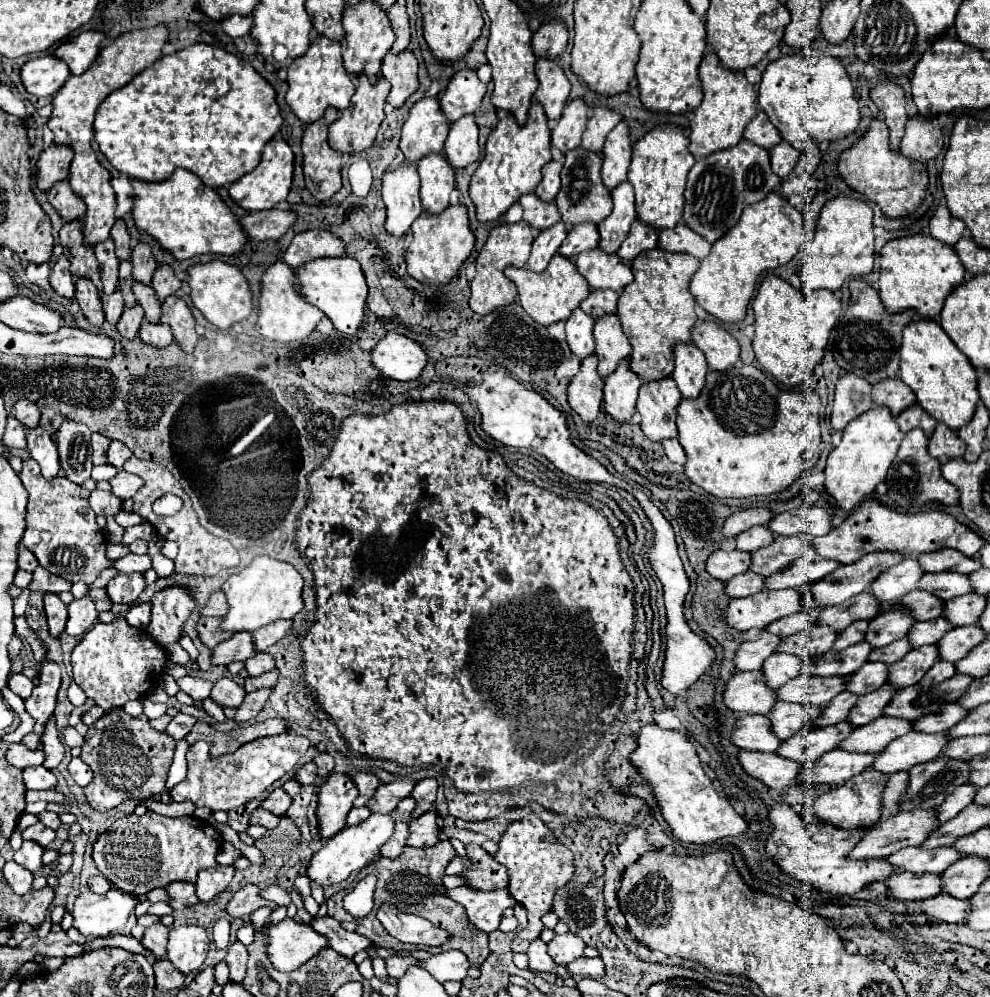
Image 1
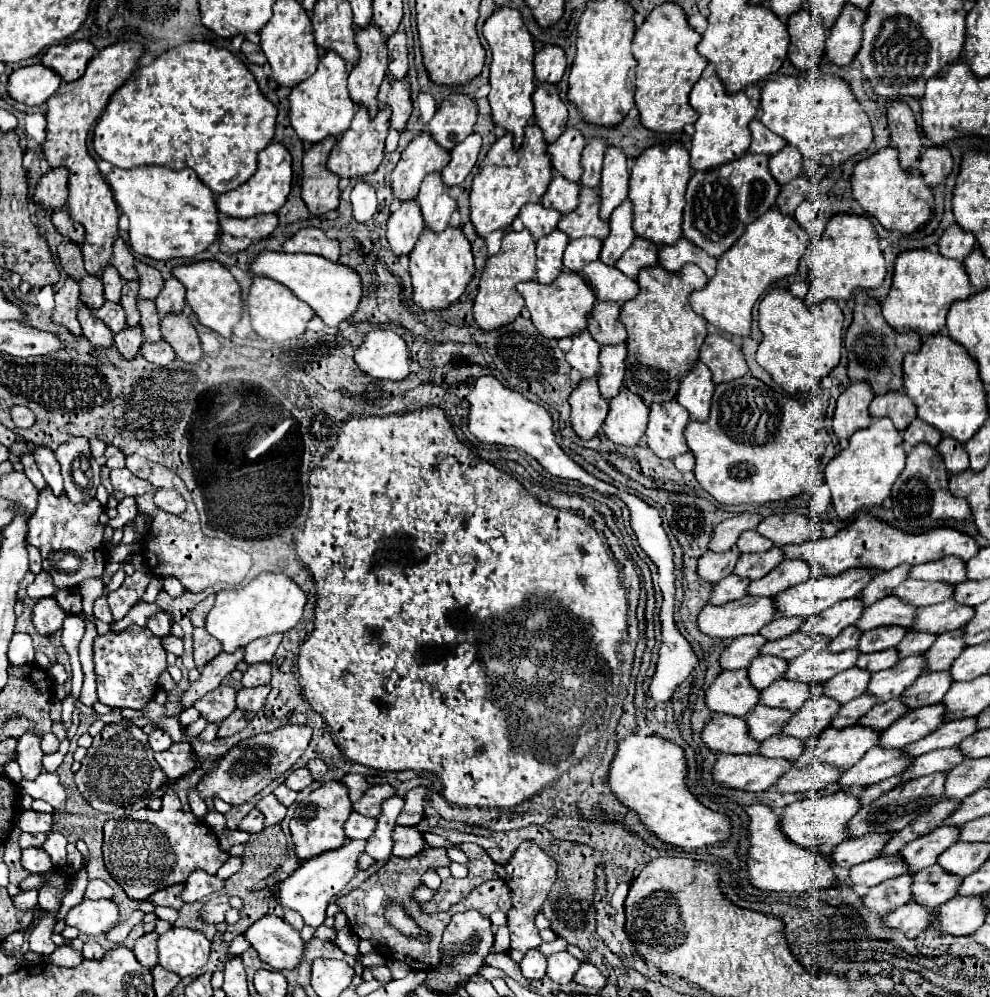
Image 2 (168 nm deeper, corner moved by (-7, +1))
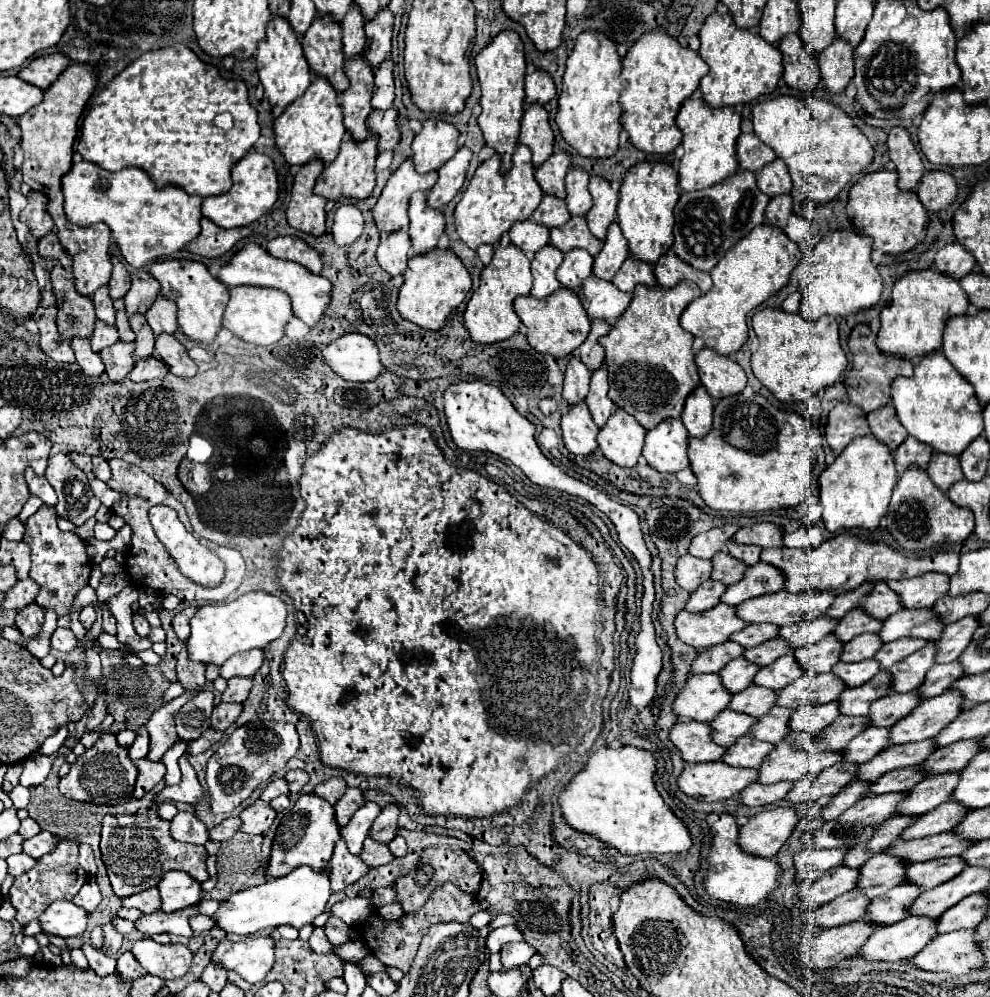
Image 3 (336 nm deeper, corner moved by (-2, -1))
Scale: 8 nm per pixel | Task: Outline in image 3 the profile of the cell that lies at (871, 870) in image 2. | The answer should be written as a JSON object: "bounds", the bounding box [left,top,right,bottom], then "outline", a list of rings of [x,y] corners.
{"bounds":[797,866,859,908],"outline":[[[847,866],[831,868],[831,872],[825,872],[819,880],[801,880],[797,886],[797,896],[809,908],[817,908],[841,896],[843,892],[853,890],[857,878],[859,878],[859,870],[851,870]]]}

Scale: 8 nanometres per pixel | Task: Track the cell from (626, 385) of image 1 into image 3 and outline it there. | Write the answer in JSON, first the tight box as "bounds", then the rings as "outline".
{"bounds":[597,408,645,468],"outline":[[[621,408],[609,418],[605,428],[601,428],[597,436],[603,456],[623,468],[633,468],[637,464],[643,440],[645,430],[639,426],[639,422],[635,422],[633,416],[629,416]]]}

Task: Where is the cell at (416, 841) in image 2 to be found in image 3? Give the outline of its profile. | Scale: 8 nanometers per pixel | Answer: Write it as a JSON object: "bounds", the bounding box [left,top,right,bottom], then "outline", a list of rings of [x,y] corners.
{"bounds":[359,838,393,868],"outline":[[[367,838],[363,842],[363,852],[359,854],[359,858],[369,866],[369,868],[377,868],[381,864],[389,864],[393,860],[393,854],[389,852],[387,844],[379,844],[371,838]]]}

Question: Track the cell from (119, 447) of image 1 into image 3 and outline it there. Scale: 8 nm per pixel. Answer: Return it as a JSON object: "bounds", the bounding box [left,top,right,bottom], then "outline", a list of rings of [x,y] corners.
{"bounds":[93,456,111,482],"outline":[[[93,456],[93,474],[95,478],[107,482],[111,478],[111,470],[109,470],[109,462],[101,456]]]}

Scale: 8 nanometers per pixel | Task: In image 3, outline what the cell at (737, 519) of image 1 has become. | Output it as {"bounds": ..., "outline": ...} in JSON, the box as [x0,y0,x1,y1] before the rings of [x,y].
{"bounds":[689,524,739,558],"outline":[[[725,524],[723,528],[713,528],[709,532],[703,532],[699,536],[695,536],[689,544],[689,554],[695,558],[713,558],[715,552],[719,552],[719,548],[731,540],[731,536],[739,530],[739,526],[735,524]]]}

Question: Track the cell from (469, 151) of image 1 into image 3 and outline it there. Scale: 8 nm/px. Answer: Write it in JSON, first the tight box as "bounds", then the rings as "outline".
{"bounds":[427,148,471,210],"outline":[[[459,148],[457,154],[439,168],[439,172],[437,172],[439,178],[437,178],[435,186],[427,192],[429,208],[441,210],[445,204],[449,204],[457,196],[457,192],[461,190],[461,186],[465,182],[469,160],[471,160],[471,150]]]}

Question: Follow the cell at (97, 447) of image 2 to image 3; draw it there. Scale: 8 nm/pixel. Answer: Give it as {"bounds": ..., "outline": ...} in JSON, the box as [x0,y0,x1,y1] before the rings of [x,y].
{"bounds":[69,452,93,474],"outline":[[[73,452],[73,454],[69,454],[69,458],[71,458],[71,462],[73,462],[77,468],[81,468],[85,474],[91,474],[91,468],[93,468],[93,464],[91,464],[91,456]]]}

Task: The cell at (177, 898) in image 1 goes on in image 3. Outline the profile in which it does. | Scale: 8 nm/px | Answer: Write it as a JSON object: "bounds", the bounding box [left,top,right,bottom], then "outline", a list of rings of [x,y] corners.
{"bounds":[123,888,161,914],"outline":[[[151,888],[151,890],[143,890],[135,896],[127,896],[123,900],[123,906],[125,908],[137,908],[141,910],[143,914],[149,914],[149,912],[155,912],[161,908],[161,902],[159,902],[159,890],[157,888]]]}

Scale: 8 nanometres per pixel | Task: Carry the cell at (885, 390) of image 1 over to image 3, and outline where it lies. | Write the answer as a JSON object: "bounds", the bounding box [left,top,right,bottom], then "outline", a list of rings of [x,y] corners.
{"bounds":[867,406,907,452],"outline":[[[883,406],[877,408],[875,412],[869,412],[867,422],[871,434],[879,442],[883,442],[889,448],[889,452],[895,452],[895,448],[899,448],[899,444],[903,444],[903,440],[907,438],[907,430],[899,424],[893,406]]]}

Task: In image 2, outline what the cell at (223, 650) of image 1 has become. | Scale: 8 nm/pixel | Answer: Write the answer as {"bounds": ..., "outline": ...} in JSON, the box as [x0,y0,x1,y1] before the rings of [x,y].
{"bounds":[182,650,244,708],"outline":[[[236,650],[236,654],[220,652],[216,658],[212,658],[212,662],[208,666],[202,666],[200,668],[202,678],[198,682],[192,682],[190,688],[182,694],[184,708],[192,706],[198,698],[202,698],[204,694],[218,688],[222,684],[222,680],[236,668],[236,664],[242,660],[242,656],[244,656],[244,650]]]}

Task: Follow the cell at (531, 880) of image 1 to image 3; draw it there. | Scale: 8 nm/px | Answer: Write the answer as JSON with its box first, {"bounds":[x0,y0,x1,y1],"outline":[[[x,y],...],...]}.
{"bounds":[501,942,535,970],"outline":[[[525,942],[505,944],[501,948],[501,964],[503,964],[503,970],[525,966],[533,954],[535,954],[535,948],[529,946],[529,944],[525,944]]]}

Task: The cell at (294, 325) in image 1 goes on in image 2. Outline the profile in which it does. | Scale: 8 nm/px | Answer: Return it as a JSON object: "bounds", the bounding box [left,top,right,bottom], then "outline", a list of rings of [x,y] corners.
{"bounds":[248,276,314,342],"outline":[[[256,276],[252,280],[248,314],[252,318],[252,328],[256,330],[256,334],[272,342],[286,342],[292,338],[300,338],[306,332],[306,324],[314,318],[314,310],[302,300],[298,300],[292,294],[292,290],[288,290],[284,284],[266,276]]]}

